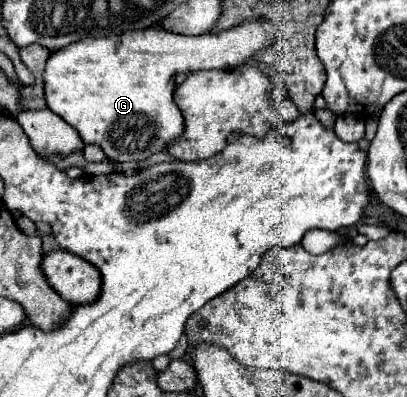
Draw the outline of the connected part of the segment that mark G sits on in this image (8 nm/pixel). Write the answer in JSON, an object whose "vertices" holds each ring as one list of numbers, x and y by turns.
{"vertices":[[246,20,224,32,210,32,202,36,172,34,162,28,144,28,136,32,122,32,120,36,84,36,50,54,44,70,44,98,48,108,64,122,78,130,86,144,98,144,108,160,134,162,144,160,172,142,182,132,182,114,174,104,174,76,180,72,196,70,228,70,240,64,248,64,250,58,264,48,276,44,280,30,272,20]]}

